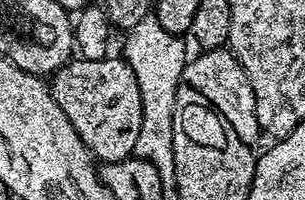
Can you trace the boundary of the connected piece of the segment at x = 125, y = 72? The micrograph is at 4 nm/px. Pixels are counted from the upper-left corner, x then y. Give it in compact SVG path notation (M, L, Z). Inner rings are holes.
M72 57L71 61L50 75L49 85L53 100L57 100L61 112L65 112L65 116L69 116L69 124L73 124L77 136L81 136L87 149L100 163L120 162L134 155L143 119L141 91L138 88L137 77L133 74L132 68L122 57Z

